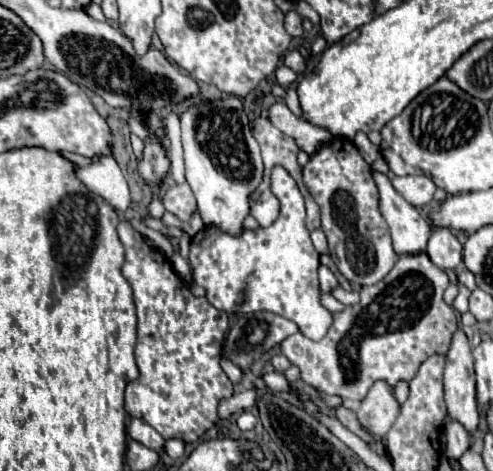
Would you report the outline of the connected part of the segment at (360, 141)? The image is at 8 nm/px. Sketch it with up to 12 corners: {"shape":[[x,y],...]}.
{"shape":[[364,132],[354,138],[362,158],[368,164],[380,158],[374,146]]}

